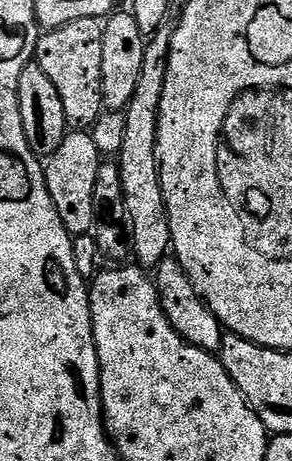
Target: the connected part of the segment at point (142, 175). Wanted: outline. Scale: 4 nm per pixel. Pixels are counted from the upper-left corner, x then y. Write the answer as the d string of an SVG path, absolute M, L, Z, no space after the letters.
M162 28L152 35L145 43L143 56L143 72L139 76L139 85L135 87L135 96L131 96L131 104L126 106L125 131L123 132L123 148L119 155L121 168L121 183L123 184L123 200L127 200L127 213L133 225L133 240L131 254L142 267L155 268L164 260L171 250L171 228L165 211L163 188L161 187L161 169L157 163L157 121L159 120L159 100L163 96L163 84L167 72L169 58L169 40L171 34L168 29Z

